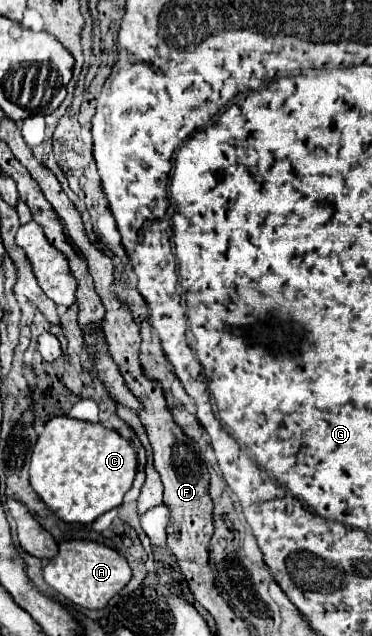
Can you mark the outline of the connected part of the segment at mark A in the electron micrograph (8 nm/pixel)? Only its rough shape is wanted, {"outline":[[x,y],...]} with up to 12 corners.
{"outline":[[63,541],[43,567],[69,603],[103,609],[131,579],[115,549]]}

